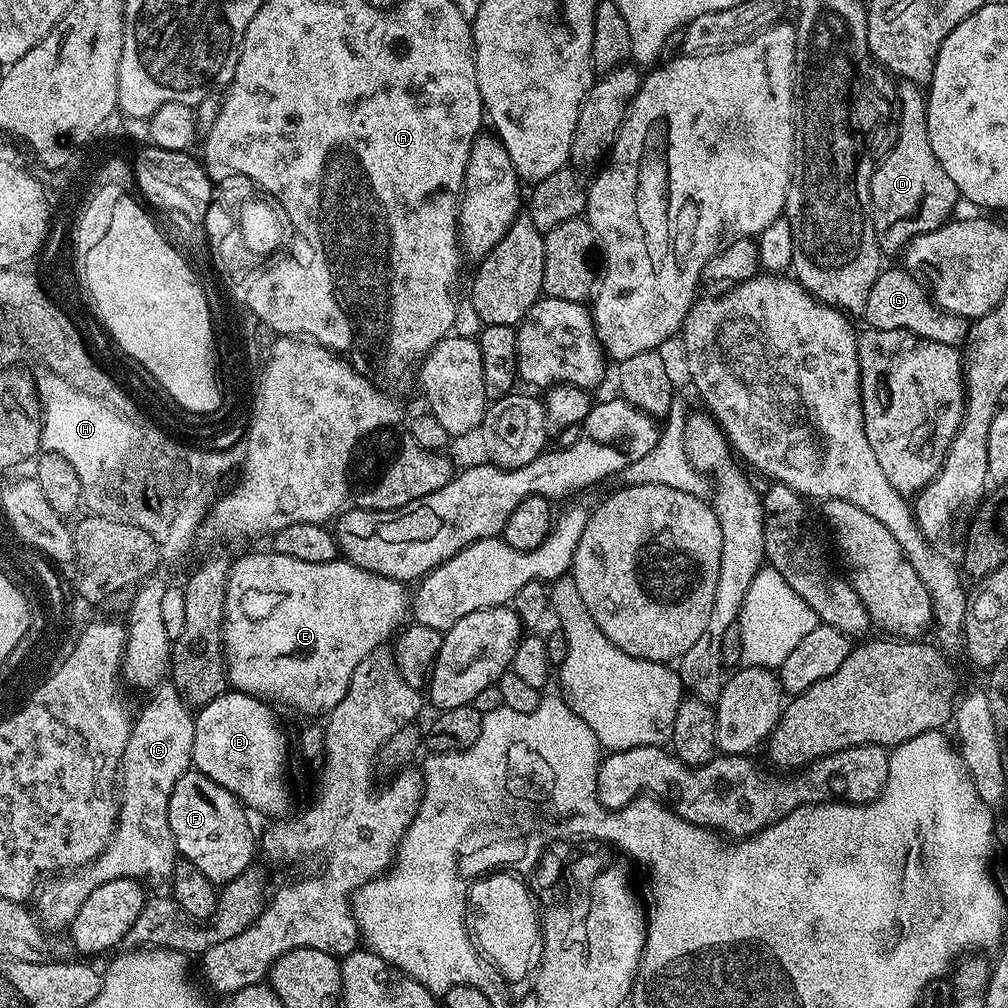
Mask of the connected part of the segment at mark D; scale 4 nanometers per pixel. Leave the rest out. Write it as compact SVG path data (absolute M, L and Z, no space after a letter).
M901 83L896 88L896 100L900 104L898 136L894 146L885 152L872 169L870 194L874 230L885 257L903 253L916 235L934 231L947 224L956 208L958 193L950 174L942 170L934 146L930 146L928 133L928 98L919 84Z

